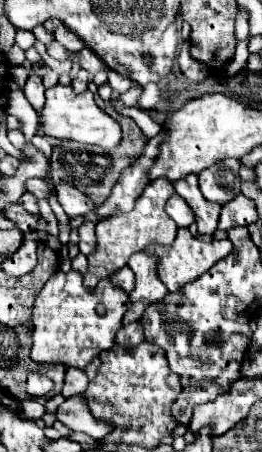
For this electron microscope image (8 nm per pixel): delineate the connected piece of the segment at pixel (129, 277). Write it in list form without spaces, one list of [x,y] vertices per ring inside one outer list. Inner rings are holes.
[[[122,267],[122,269],[118,269],[118,271],[110,277],[110,281],[112,281],[116,287],[124,289],[126,293],[130,293],[130,291],[134,289],[134,273],[132,273],[130,267]]]

